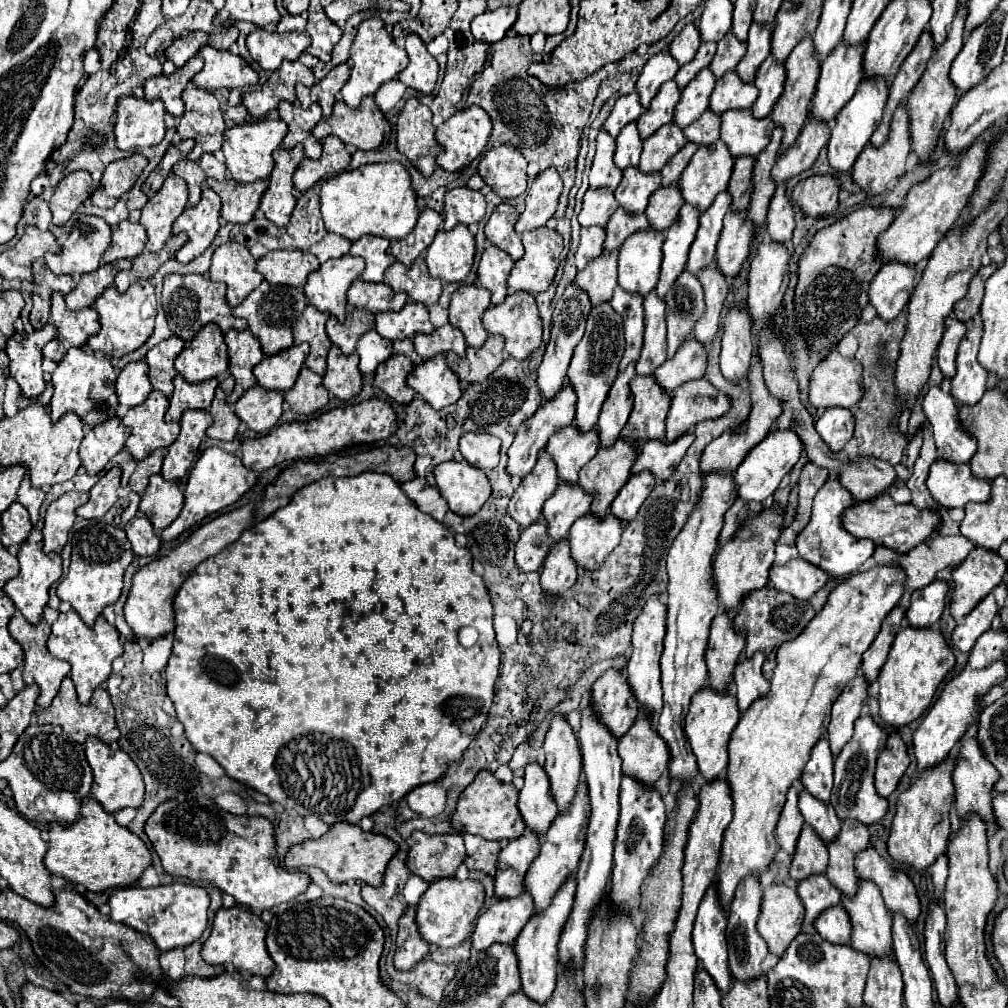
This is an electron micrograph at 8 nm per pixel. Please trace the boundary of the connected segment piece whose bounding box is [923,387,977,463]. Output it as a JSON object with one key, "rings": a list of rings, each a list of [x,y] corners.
{"rings":[[[931,387],[923,399],[923,411],[931,423],[939,459],[951,463],[969,463],[977,453],[977,441],[959,421],[955,399],[939,387]]]}

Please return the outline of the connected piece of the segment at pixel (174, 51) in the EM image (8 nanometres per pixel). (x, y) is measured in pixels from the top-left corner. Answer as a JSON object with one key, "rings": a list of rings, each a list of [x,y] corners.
{"rings":[[[189,33],[189,35],[181,35],[181,37],[177,37],[167,49],[165,49],[165,57],[169,59],[169,61],[173,61],[177,67],[183,67],[197,51],[199,51],[199,41],[195,39],[195,35],[193,33]]]}

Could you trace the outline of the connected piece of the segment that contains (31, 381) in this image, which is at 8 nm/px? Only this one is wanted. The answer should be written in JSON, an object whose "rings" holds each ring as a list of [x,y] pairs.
{"rings":[[[45,325],[41,331],[15,333],[7,343],[7,355],[11,359],[11,377],[19,383],[21,393],[29,399],[37,397],[45,389],[41,371],[41,349],[55,337],[55,327]]]}

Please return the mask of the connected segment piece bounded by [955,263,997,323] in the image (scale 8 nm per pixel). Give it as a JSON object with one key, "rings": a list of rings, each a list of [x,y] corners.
{"rings":[[[991,263],[987,267],[981,267],[977,271],[977,275],[971,279],[967,295],[961,301],[955,303],[955,317],[959,321],[967,323],[979,313],[979,307],[981,307],[981,301],[983,301],[983,293],[985,293],[985,281],[995,273],[995,269],[997,269],[995,263]]]}

